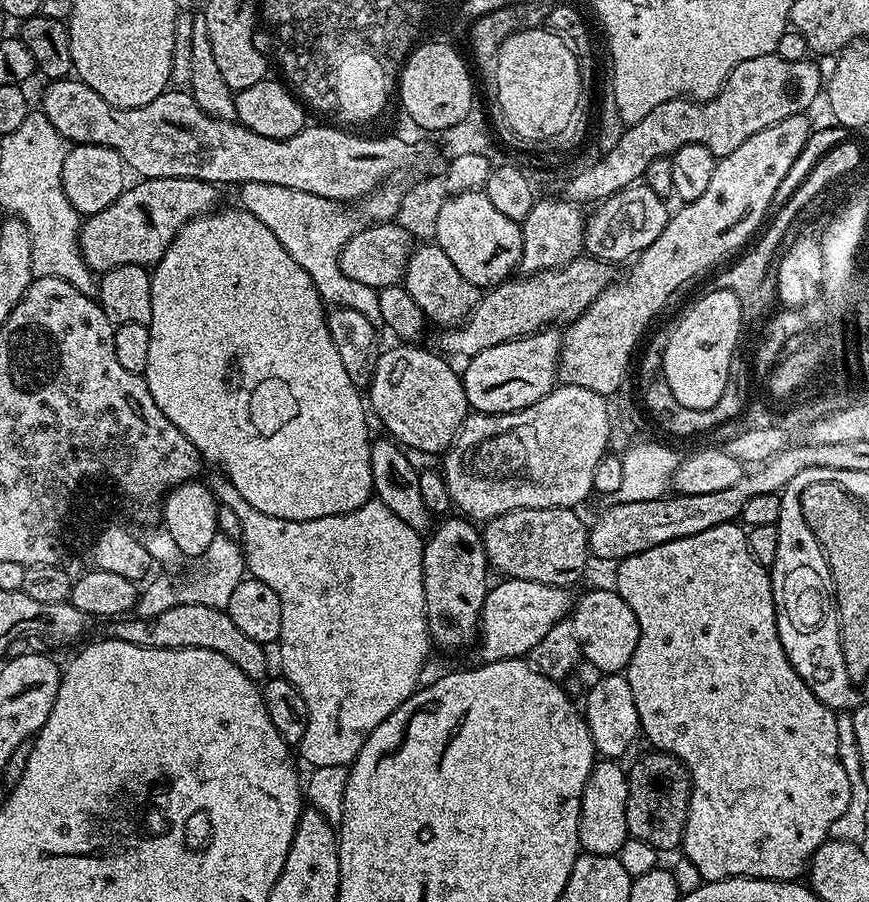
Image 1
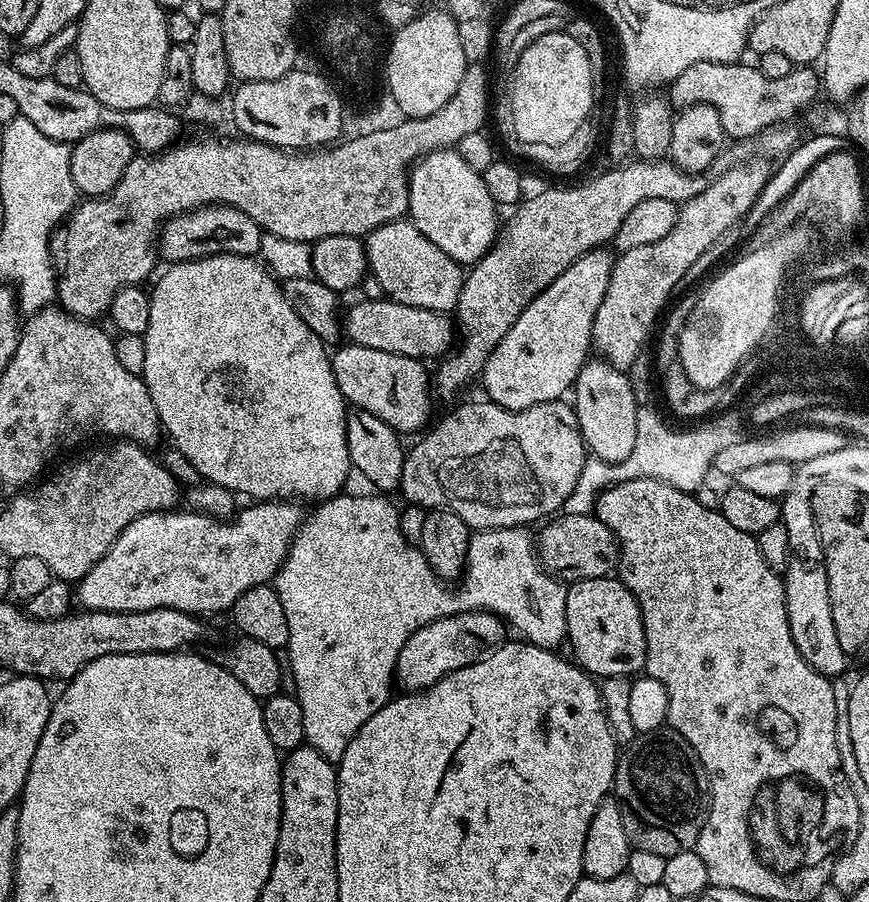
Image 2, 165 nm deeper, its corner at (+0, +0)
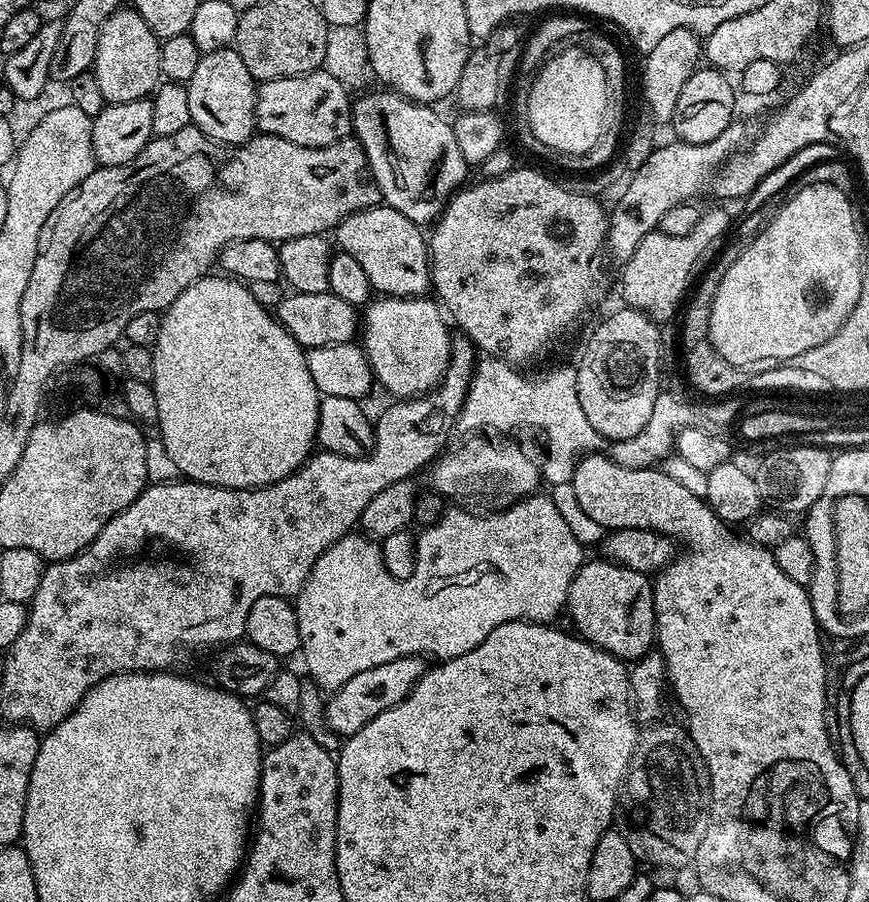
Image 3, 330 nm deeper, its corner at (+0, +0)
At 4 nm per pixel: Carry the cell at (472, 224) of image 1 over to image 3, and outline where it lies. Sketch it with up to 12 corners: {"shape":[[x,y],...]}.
{"shape":[[391,90],[352,132],[383,203],[431,225],[469,179],[451,123]]}

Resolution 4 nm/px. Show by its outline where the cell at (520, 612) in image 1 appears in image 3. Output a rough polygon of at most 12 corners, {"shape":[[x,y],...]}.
{"shape":[[423,656],[382,662],[335,689],[324,716],[347,738],[398,706]]}

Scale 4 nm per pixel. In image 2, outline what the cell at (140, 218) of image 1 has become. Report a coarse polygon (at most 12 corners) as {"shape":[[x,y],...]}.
{"shape":[[228,204],[183,212],[160,229],[168,262],[256,256],[260,227]]}

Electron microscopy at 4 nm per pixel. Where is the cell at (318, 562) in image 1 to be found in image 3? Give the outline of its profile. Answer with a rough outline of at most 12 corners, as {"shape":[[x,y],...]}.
{"shape":[[551,495],[440,513],[395,580],[349,534],[295,597],[320,688],[552,622],[585,563]]}

